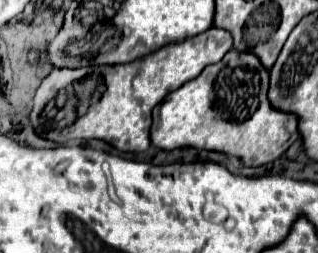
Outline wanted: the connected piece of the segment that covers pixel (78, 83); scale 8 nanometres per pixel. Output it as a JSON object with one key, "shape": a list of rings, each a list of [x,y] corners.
{"shape":[[[207,29],[197,37],[189,37],[181,43],[171,43],[143,59],[125,65],[103,65],[103,67],[83,67],[83,69],[53,69],[43,83],[39,85],[33,109],[29,113],[31,125],[41,139],[49,139],[55,143],[65,143],[71,139],[101,139],[125,153],[143,153],[149,141],[151,127],[151,111],[157,103],[165,99],[167,93],[179,89],[183,83],[195,79],[207,65],[219,63],[223,55],[233,47],[233,39],[229,31],[223,29]]]}

